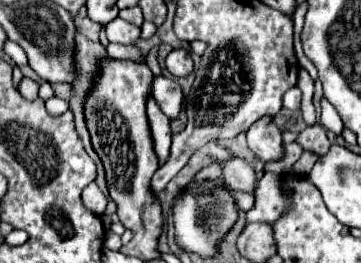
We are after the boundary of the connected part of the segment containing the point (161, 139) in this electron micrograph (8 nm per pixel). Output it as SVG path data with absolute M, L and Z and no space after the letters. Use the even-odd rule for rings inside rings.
M147 97L147 117L151 125L151 137L153 137L153 147L159 159L159 165L163 165L169 157L169 147L171 147L171 129L169 129L169 119L167 115L161 113L159 105Z

